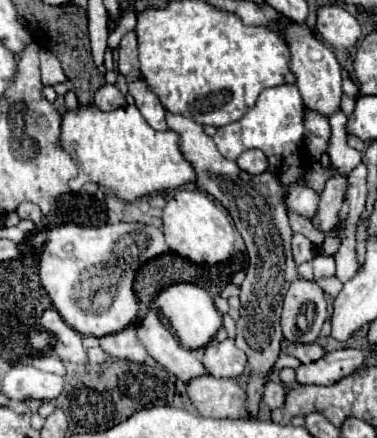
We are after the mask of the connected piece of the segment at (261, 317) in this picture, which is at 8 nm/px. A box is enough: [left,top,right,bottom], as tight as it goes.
[166,113,298,417]

